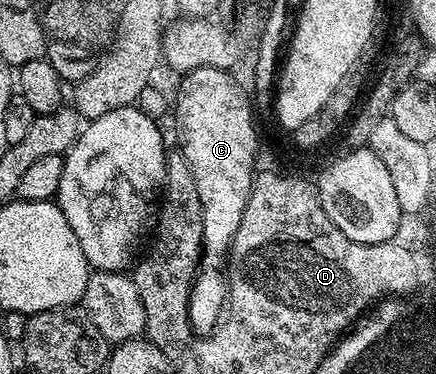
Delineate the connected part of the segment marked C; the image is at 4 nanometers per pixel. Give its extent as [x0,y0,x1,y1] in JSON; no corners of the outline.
[174,68,257,334]

